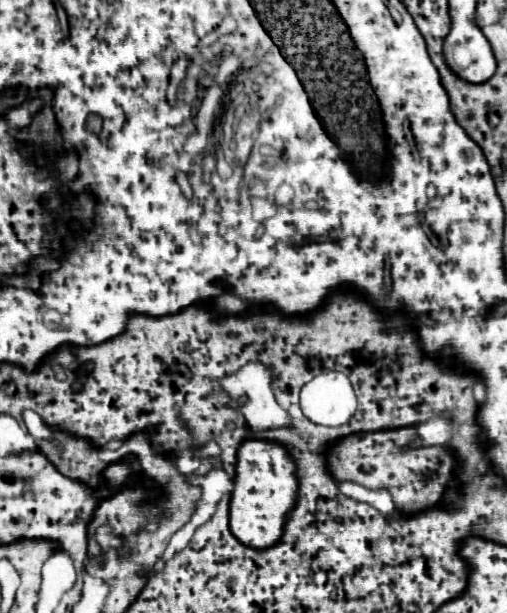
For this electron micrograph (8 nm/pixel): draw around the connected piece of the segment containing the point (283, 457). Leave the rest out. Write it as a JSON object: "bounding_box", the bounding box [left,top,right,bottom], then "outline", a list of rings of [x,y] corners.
{"bounding_box":[231,439,295,549],"outline":[[[249,439],[239,447],[239,469],[235,475],[235,489],[231,495],[231,531],[233,535],[255,549],[267,549],[279,541],[279,533],[283,533],[283,521],[287,513],[295,505],[295,465],[291,457],[287,457],[287,449],[283,445],[271,445],[271,441],[255,441]]]}

